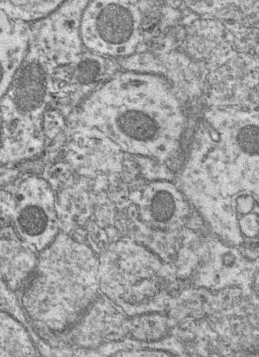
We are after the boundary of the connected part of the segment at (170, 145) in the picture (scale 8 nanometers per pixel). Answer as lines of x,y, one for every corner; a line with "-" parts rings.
120,70
112,78
103,83
100,87
89,94
79,105
72,107
71,112
65,119
65,135
66,143
62,151
61,158
67,162
72,169
81,176
90,178
93,180
93,191
101,192
107,191
109,185
118,185
122,183
122,167
123,161
128,156
147,156
159,162
169,161
176,155
179,155
180,151
180,139
185,128
186,112
181,100
176,92
171,87
170,83
160,75
149,73
137,73
133,71

